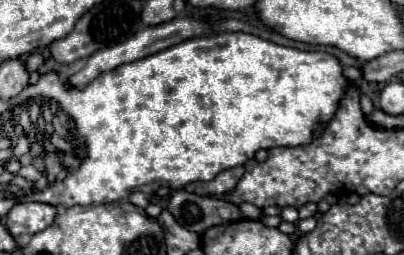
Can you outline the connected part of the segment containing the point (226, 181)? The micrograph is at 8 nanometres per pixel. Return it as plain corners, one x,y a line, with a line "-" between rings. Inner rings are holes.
239,165
239,167
233,167
233,169
221,171
213,181
190,183
184,189
189,193
197,193
197,195
219,195
221,197
235,187
235,183
243,177
243,173
245,173
245,167

